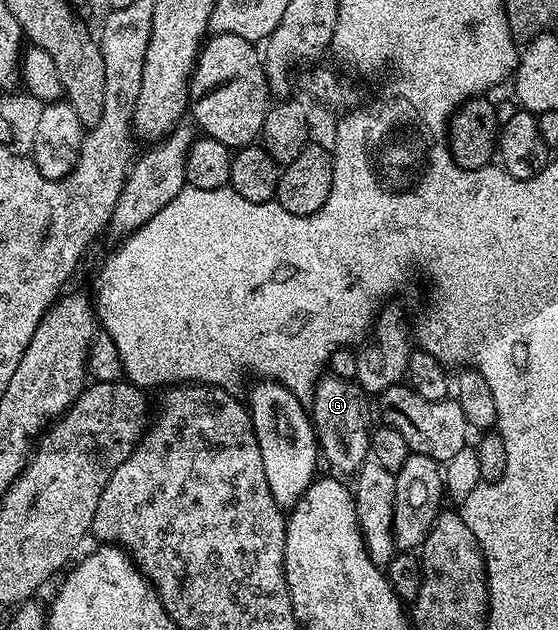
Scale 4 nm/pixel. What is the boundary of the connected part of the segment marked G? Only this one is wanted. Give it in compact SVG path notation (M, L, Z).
M325 375L318 380L313 386L311 394L311 418L313 429L317 436L320 456L330 465L338 474L349 473L356 474L357 468L363 464L370 456L369 451L369 434L371 432L371 424L369 425L369 409L371 413L371 401L364 389L362 389L353 379L344 377L334 377Z

